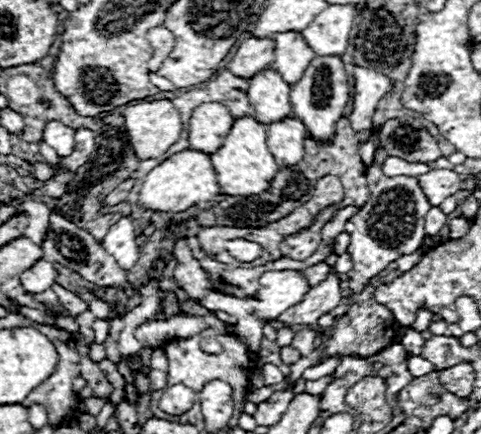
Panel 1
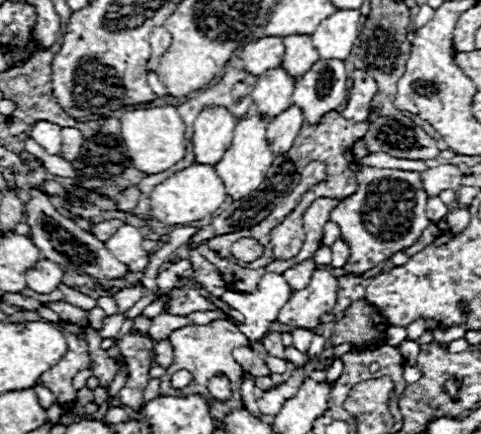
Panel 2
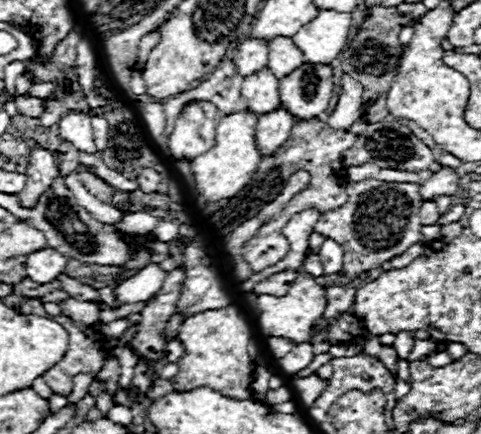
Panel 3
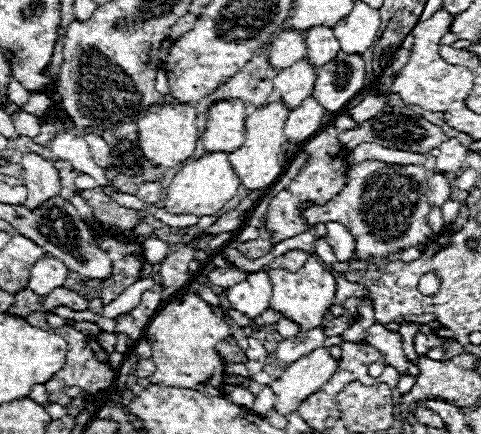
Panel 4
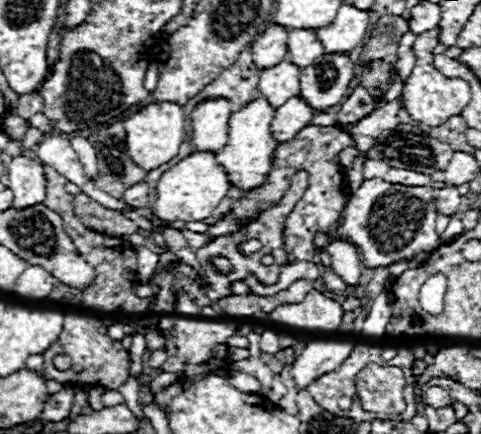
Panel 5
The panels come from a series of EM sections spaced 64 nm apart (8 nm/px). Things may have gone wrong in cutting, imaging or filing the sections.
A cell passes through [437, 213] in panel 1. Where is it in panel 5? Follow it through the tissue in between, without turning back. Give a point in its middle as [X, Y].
[450, 198]

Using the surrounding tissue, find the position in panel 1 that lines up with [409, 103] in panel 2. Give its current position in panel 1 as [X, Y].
[416, 101]

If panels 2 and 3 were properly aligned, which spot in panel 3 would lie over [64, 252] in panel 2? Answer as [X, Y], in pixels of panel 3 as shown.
[73, 243]

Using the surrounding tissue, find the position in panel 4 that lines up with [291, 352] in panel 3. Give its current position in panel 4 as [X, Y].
[299, 336]

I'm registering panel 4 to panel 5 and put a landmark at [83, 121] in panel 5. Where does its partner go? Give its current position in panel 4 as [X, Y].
[97, 119]

